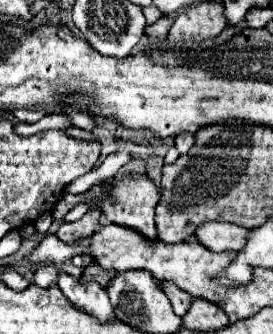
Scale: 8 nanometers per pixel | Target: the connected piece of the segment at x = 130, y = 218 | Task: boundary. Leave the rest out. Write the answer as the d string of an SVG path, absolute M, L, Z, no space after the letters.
M131 172L129 176L125 176L121 180L117 180L117 178L113 178L111 182L103 180L103 182L95 184L93 188L89 188L83 194L63 194L61 200L57 202L55 210L53 210L53 220L61 220L73 206L77 206L81 202L87 204L89 208L99 208L101 214L105 214L105 218L113 224L135 228L137 232L141 232L145 238L151 238L151 240L157 238L155 206L159 202L159 192L157 192L157 186L153 184L153 180L145 174Z

